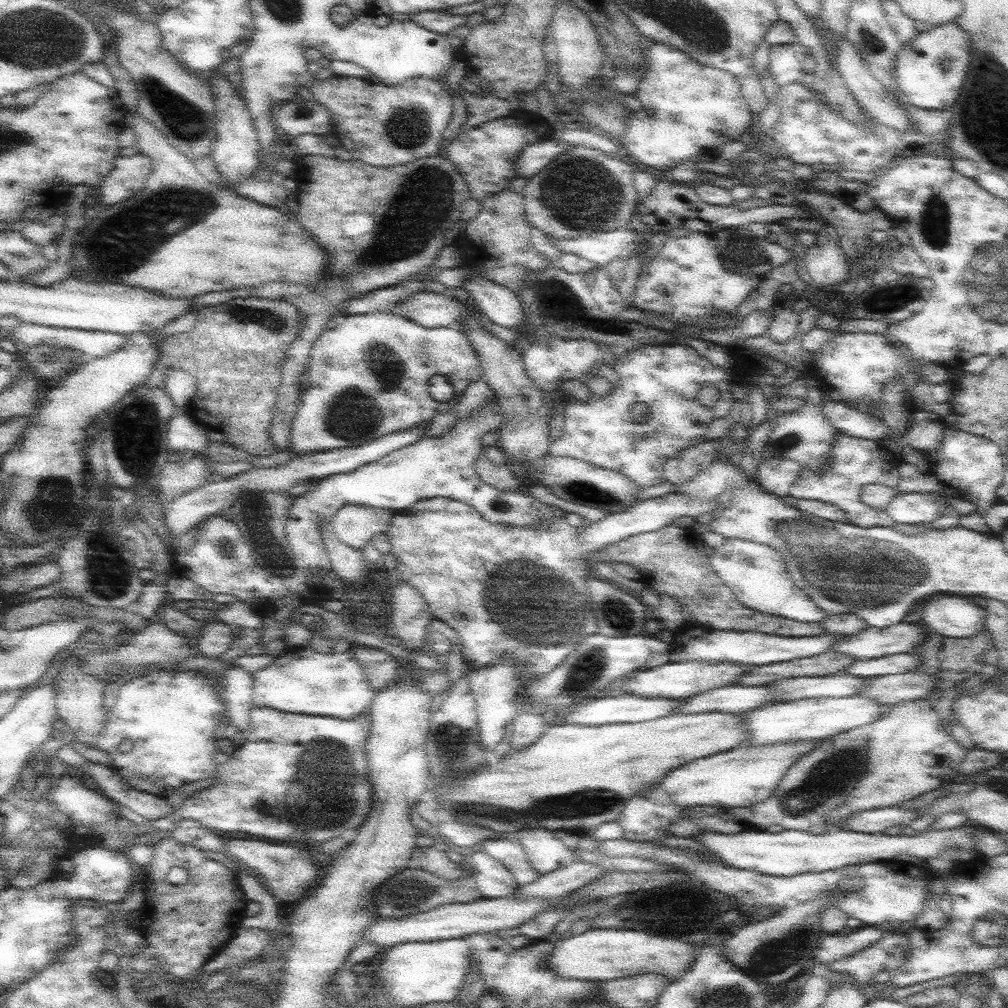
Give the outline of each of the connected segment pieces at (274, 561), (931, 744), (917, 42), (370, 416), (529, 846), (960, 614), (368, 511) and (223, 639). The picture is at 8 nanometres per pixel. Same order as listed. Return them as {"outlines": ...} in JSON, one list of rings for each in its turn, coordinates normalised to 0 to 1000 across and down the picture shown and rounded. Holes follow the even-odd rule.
{"outlines":[[[[250,486],[246,491],[236,493],[230,504],[226,505],[228,515],[238,524],[242,534],[247,538],[253,550],[253,557],[275,572],[286,573],[293,564],[289,546],[287,546],[284,532],[286,510],[291,495],[287,493],[286,486],[278,488],[262,488]]],[[[922,690],[885,699],[866,716],[861,735],[861,762],[836,798],[821,807],[821,824],[838,823],[838,812],[850,806],[891,800],[933,783],[935,778],[942,778],[951,768],[959,744],[944,731],[941,722],[933,718],[933,709],[925,702]]],[[[950,21],[926,26],[896,46],[890,54],[886,69],[886,83],[899,102],[909,108],[937,109],[948,103],[952,89],[957,85],[958,71],[962,67],[962,38],[950,26]]],[[[384,310],[346,313],[333,325],[324,325],[312,338],[308,353],[307,364],[304,366],[308,376],[301,386],[299,402],[289,427],[287,446],[291,453],[359,442],[384,431],[405,427],[418,419],[429,417],[434,411],[450,406],[464,382],[476,377],[480,371],[475,351],[464,332],[456,328],[456,321],[425,325],[402,313]],[[431,371],[446,376],[451,385],[450,394],[446,397],[433,398],[427,392],[425,383]]],[[[540,820],[519,821],[511,830],[520,838],[527,858],[533,866],[544,867],[567,857],[570,845],[554,832],[551,824]]],[[[933,591],[916,603],[915,621],[940,633],[960,633],[978,619],[977,603],[954,591]]],[[[341,501],[329,516],[332,529],[343,542],[359,547],[376,528],[384,528],[391,507],[359,501]]],[[[220,616],[211,618],[203,617],[195,643],[200,651],[216,653],[222,649],[232,635],[232,630],[227,619]]]]}

